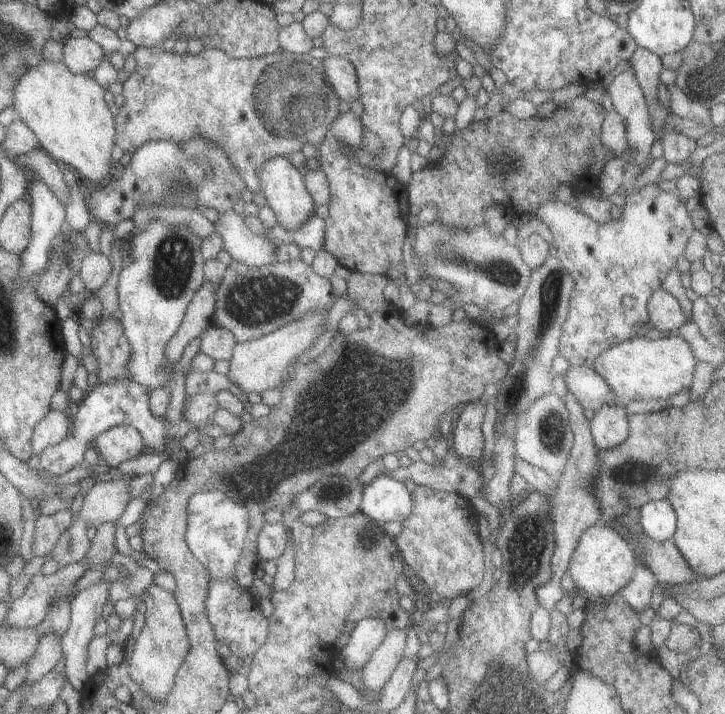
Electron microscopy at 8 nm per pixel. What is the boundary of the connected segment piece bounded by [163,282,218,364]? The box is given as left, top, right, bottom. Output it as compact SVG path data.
M205 282L193 293L175 334L165 342L163 354L169 364L179 360L187 342L193 340L212 323L211 314L215 306L215 290L218 282Z

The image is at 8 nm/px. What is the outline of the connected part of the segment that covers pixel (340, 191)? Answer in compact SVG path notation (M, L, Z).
M351 111L340 112L321 142L316 146L319 152L318 166L327 179L329 202L325 214L323 248L335 257L338 264L349 271L385 275L388 268L401 262L401 248L408 225L408 207L404 184L395 181L386 173L375 172L361 164L355 164L342 154L339 143L351 148L360 146L362 126Z

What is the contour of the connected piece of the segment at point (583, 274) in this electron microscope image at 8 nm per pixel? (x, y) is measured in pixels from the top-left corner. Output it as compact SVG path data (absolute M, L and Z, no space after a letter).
M656 183L643 185L641 188L633 187L622 193L624 206L619 218L603 223L591 220L573 205L557 200L544 202L534 212L535 218L549 229L549 245L555 248L554 257L574 282L557 345L557 355L563 356L570 365L592 368L592 362L599 352L633 337L635 326L646 323L647 299L660 287L669 270L676 266L677 258L682 254L694 229L684 200L675 191L667 193Z

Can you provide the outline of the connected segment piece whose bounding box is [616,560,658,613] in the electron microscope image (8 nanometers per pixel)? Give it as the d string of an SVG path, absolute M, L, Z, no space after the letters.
M636 560L636 567L633 570L631 580L625 584L621 590L616 592L617 595L633 609L633 612L643 612L649 608L649 598L651 590L658 584L655 577L639 560Z

